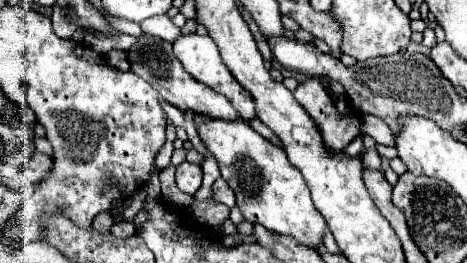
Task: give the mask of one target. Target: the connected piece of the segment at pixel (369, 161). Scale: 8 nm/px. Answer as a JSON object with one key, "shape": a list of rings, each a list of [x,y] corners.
{"shape":[[[374,148],[372,150],[366,150],[362,154],[362,164],[368,170],[380,170],[380,156],[378,156],[378,152]]]}

